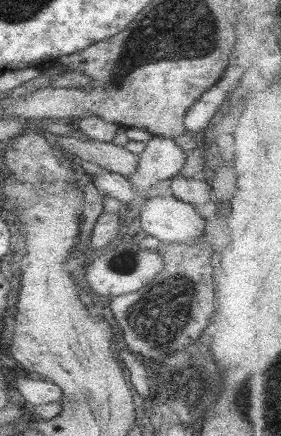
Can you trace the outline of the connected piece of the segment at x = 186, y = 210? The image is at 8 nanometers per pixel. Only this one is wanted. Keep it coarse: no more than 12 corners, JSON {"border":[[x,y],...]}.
{"border":[[162,194],[145,199],[139,226],[153,241],[193,244],[204,220]]}

